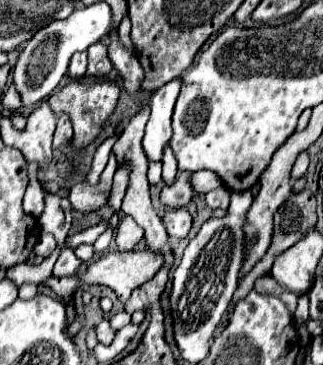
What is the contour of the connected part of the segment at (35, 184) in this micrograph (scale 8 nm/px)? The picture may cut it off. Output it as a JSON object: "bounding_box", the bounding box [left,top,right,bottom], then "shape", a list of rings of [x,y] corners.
{"bounding_box":[24,163,44,216],"shape":[[[36,163],[28,164],[29,184],[24,196],[24,212],[30,216],[40,216],[44,210],[44,188],[36,176],[38,166]]]}

